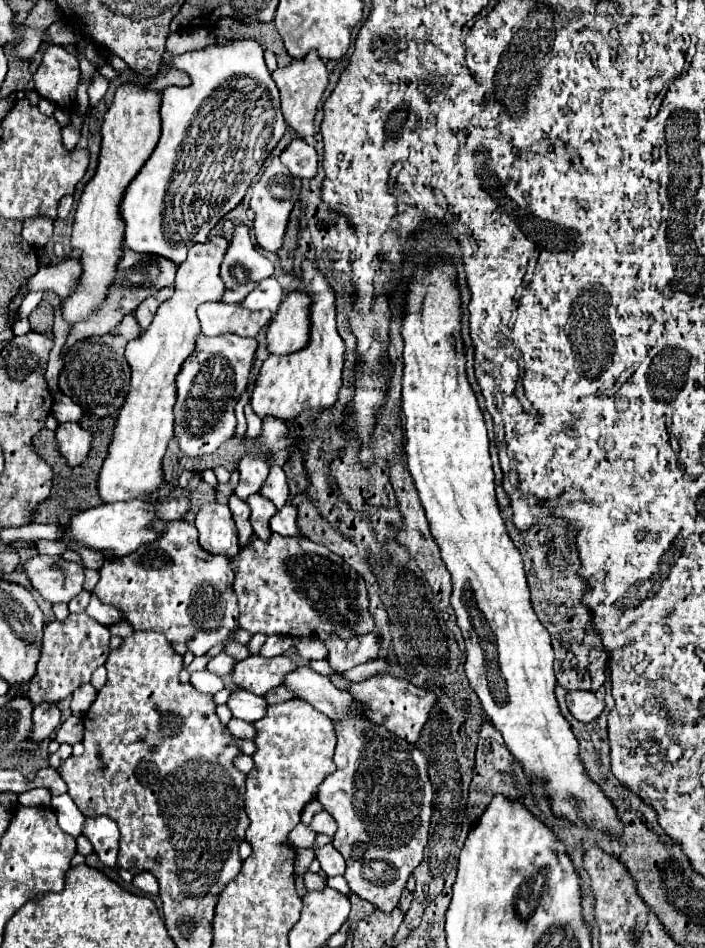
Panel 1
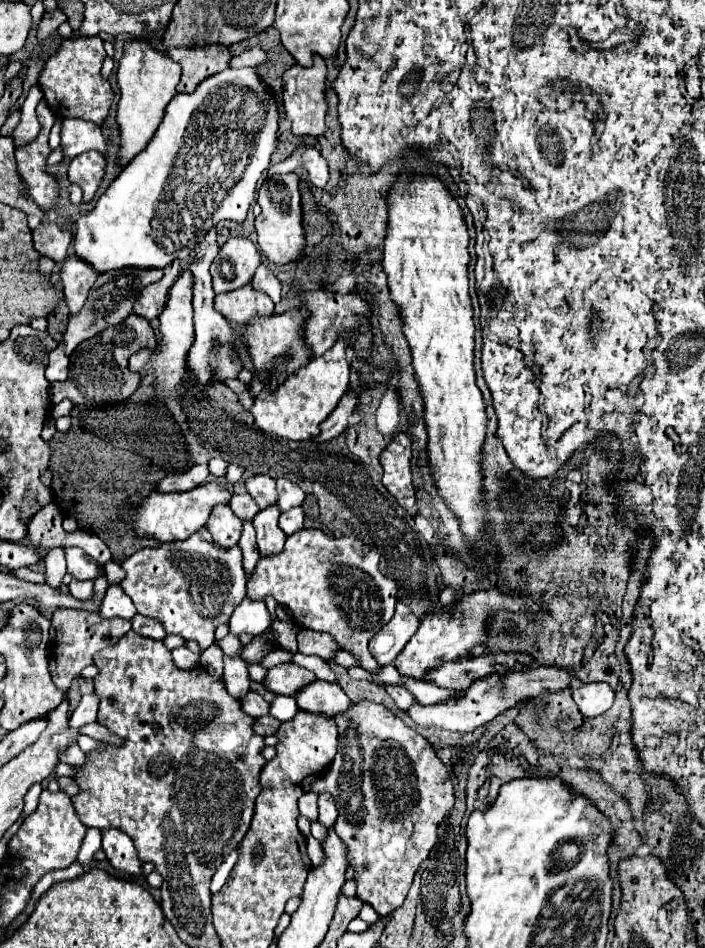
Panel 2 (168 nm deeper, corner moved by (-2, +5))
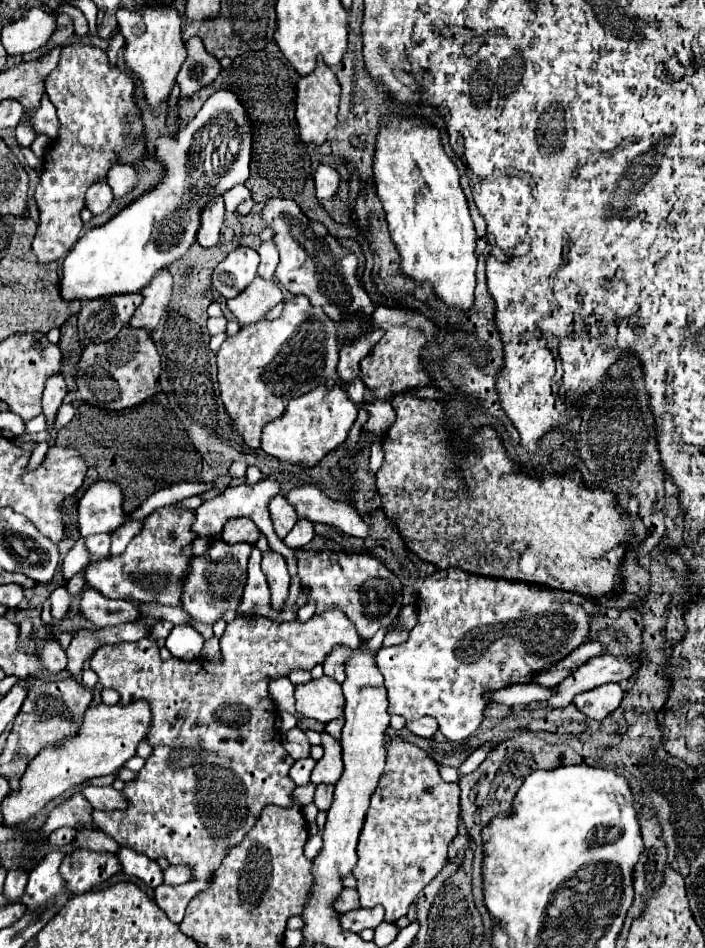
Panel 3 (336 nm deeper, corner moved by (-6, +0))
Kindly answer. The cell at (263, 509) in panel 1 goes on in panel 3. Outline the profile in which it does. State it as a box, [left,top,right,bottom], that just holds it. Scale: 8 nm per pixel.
[262,548,290,610]

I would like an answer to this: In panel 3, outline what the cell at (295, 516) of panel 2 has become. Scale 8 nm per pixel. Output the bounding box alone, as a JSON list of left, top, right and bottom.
[284,518,314,548]

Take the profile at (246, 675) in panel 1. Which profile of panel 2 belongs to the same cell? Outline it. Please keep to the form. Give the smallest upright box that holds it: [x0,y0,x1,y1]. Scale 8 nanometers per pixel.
[264,663,316,697]

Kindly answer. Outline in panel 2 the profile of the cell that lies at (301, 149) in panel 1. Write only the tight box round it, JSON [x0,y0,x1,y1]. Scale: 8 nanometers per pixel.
[276,145,328,187]

